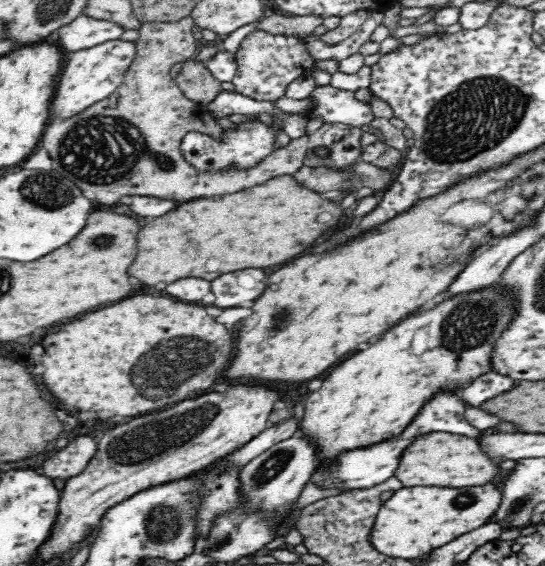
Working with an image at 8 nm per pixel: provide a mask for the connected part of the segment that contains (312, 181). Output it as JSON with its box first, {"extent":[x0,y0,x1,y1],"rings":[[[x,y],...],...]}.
{"extent":[293,159,393,196],"rings":[[[359,159],[344,168],[309,167],[303,164],[293,176],[302,186],[316,192],[358,192],[362,188],[370,188],[375,195],[381,196],[392,184],[393,171],[392,168],[378,168]]]}

